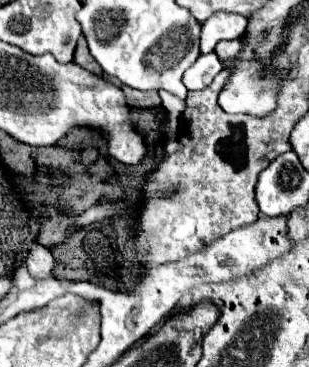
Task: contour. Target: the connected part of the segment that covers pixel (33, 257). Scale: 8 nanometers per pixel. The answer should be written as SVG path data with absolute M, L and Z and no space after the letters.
M36 244L26 260L26 266L28 266L28 272L32 274L32 278L38 278L38 280L48 278L54 268L52 252L48 248L44 248L42 244Z

